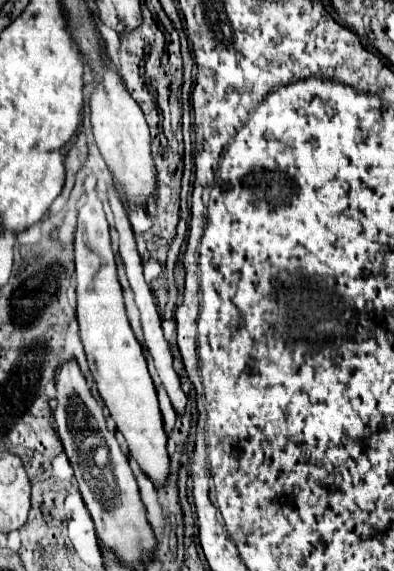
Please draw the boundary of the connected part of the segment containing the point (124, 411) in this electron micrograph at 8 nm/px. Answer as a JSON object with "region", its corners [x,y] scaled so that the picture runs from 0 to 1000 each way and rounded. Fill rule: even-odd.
{"region":[[[241,333],[231,340],[216,340],[216,354],[201,368],[201,396],[190,406],[190,476],[195,560],[226,648],[251,676],[251,690],[277,715],[282,732],[322,771],[332,799],[393,844],[393,851],[409,851],[429,830],[429,795],[419,785],[424,760],[414,753],[393,676],[378,658],[358,602],[348,599],[317,550],[292,448],[277,420],[277,392]]]}

